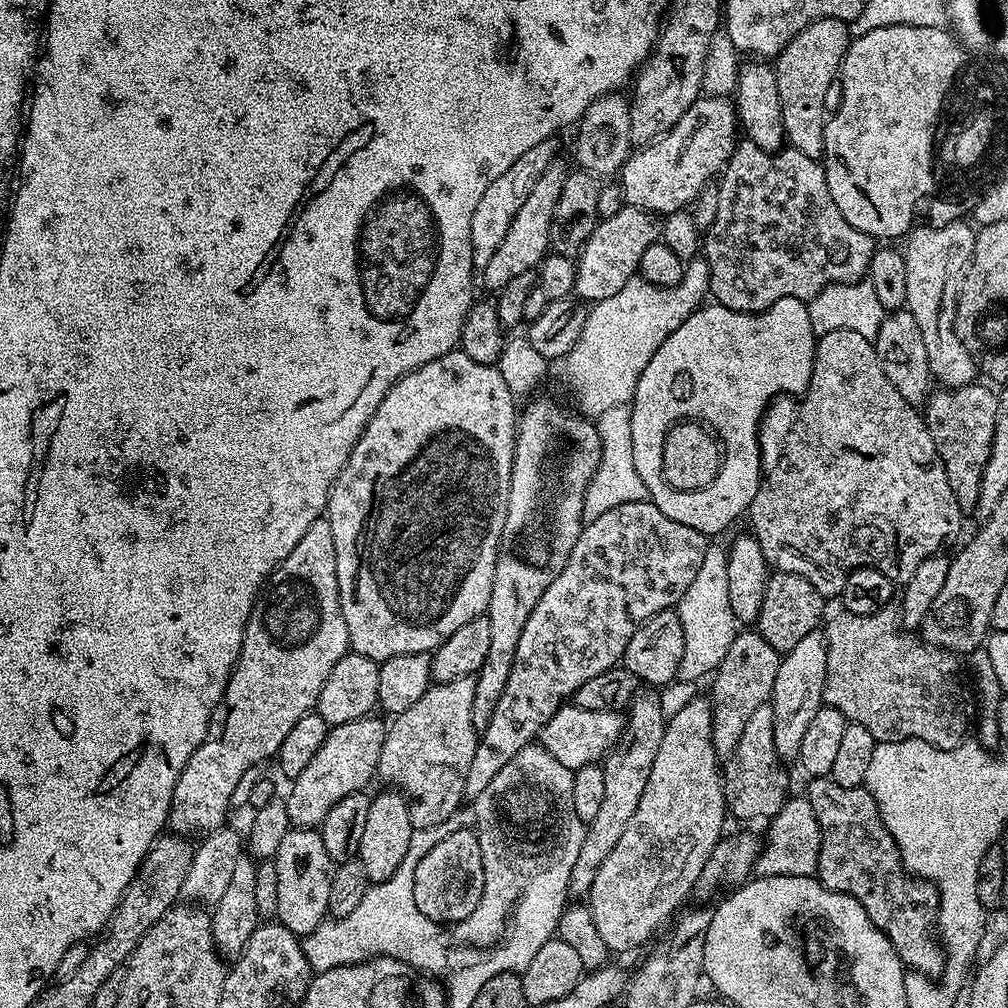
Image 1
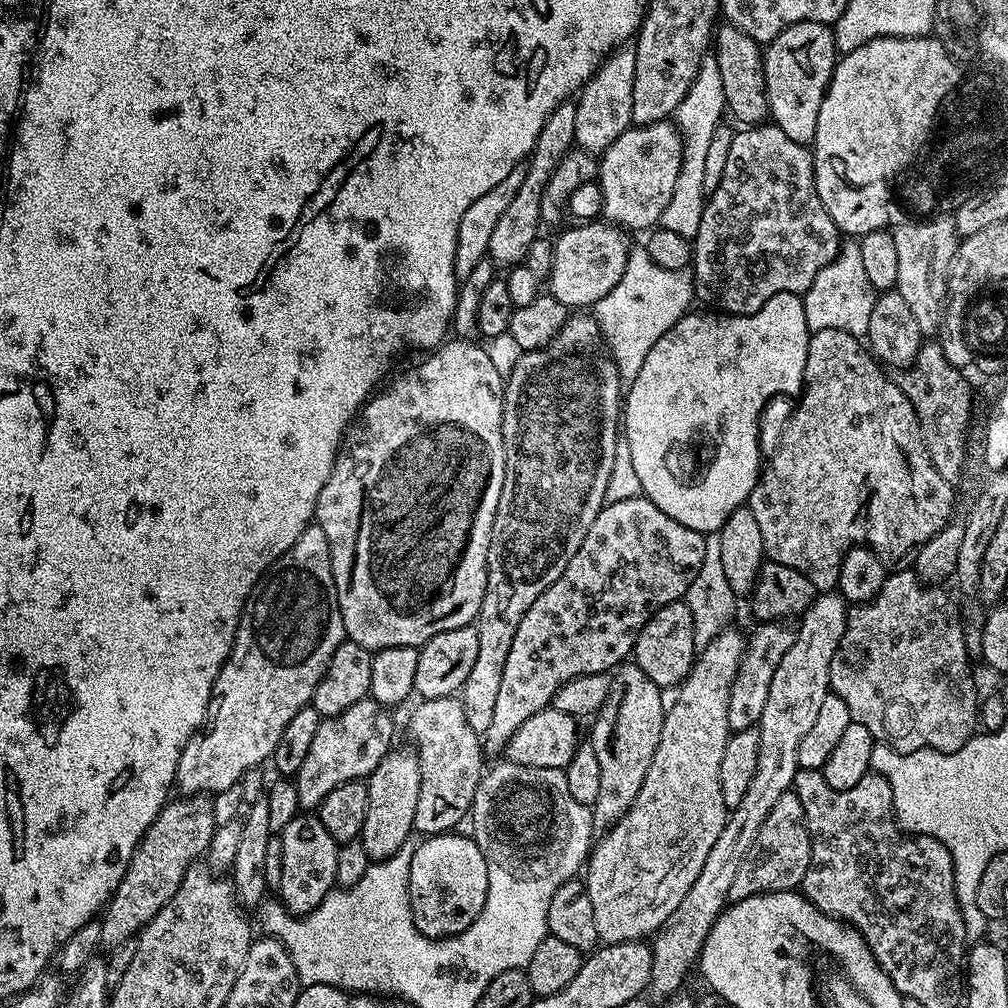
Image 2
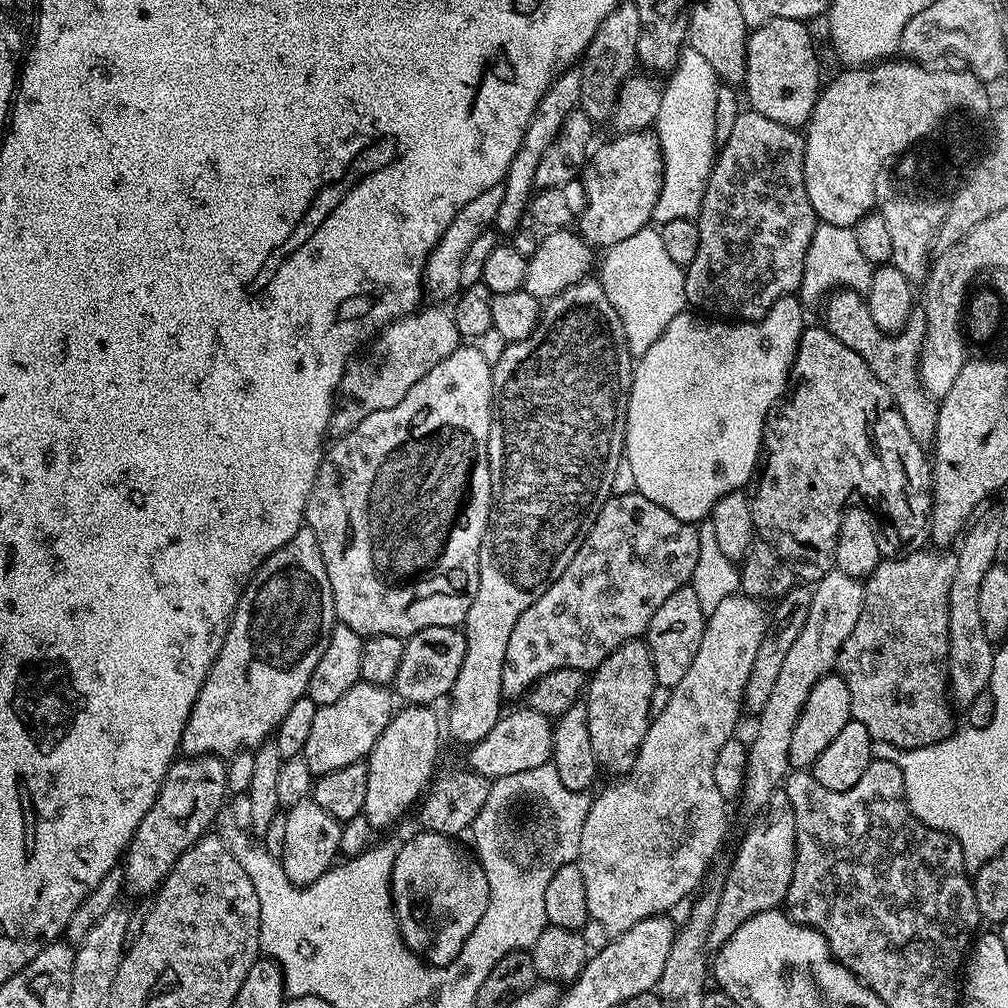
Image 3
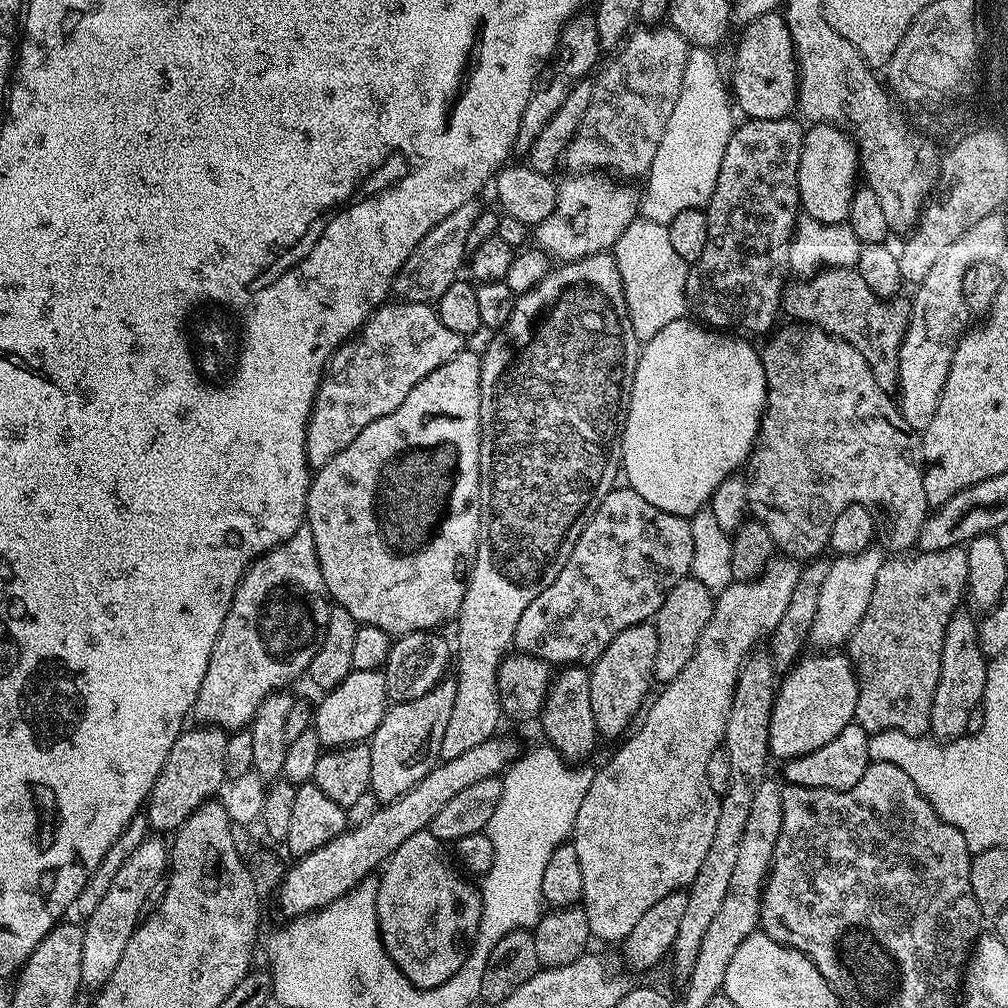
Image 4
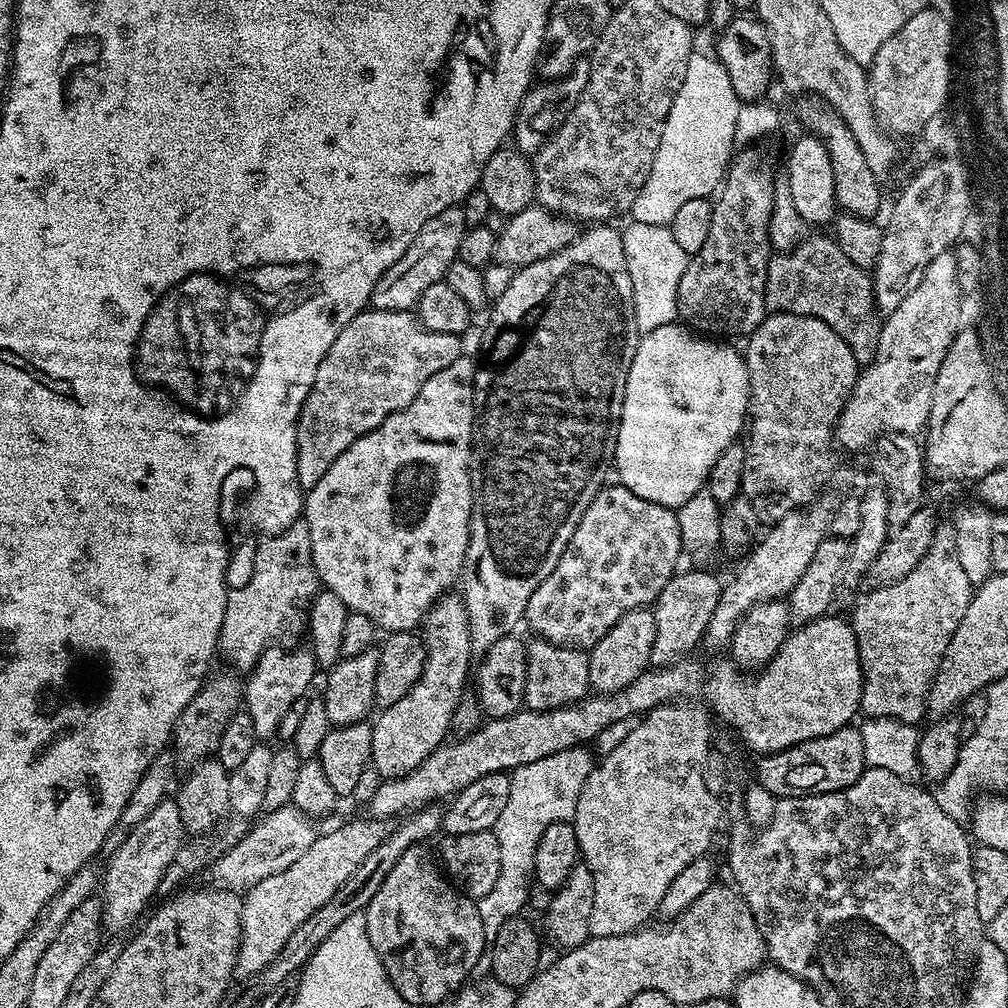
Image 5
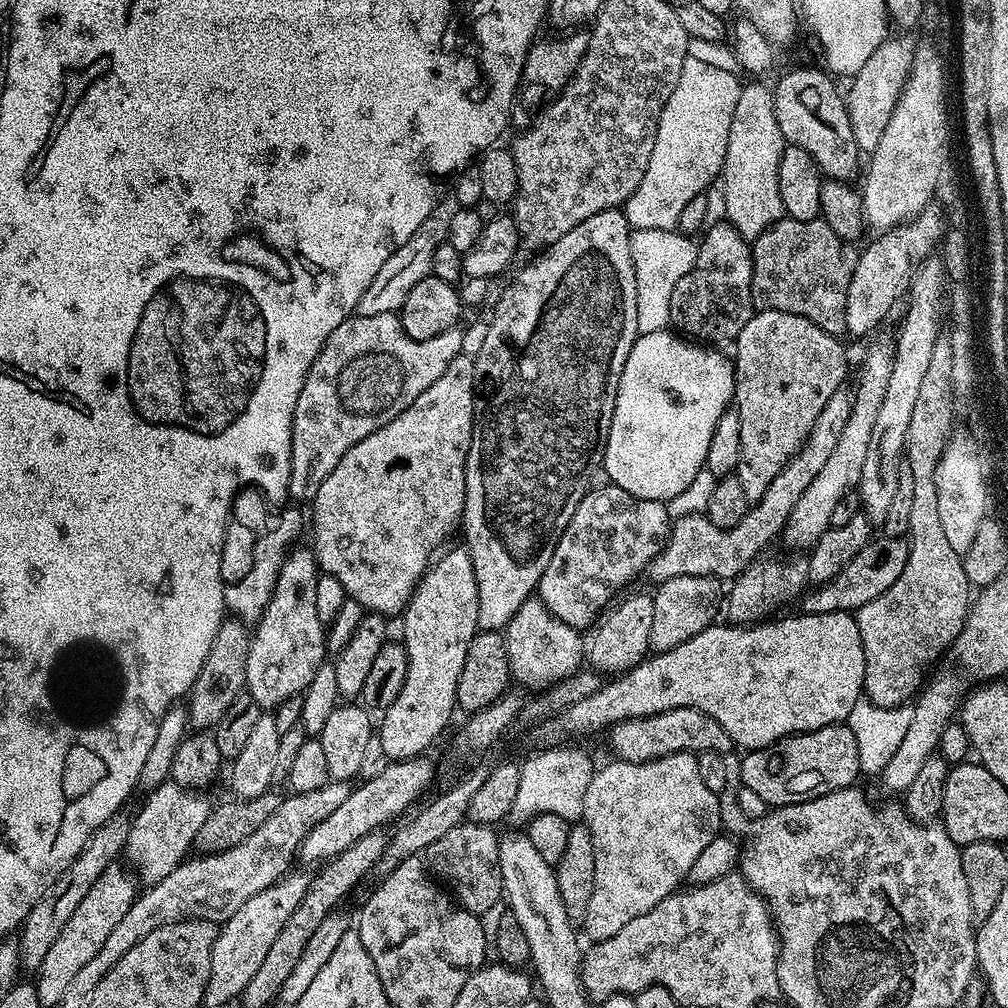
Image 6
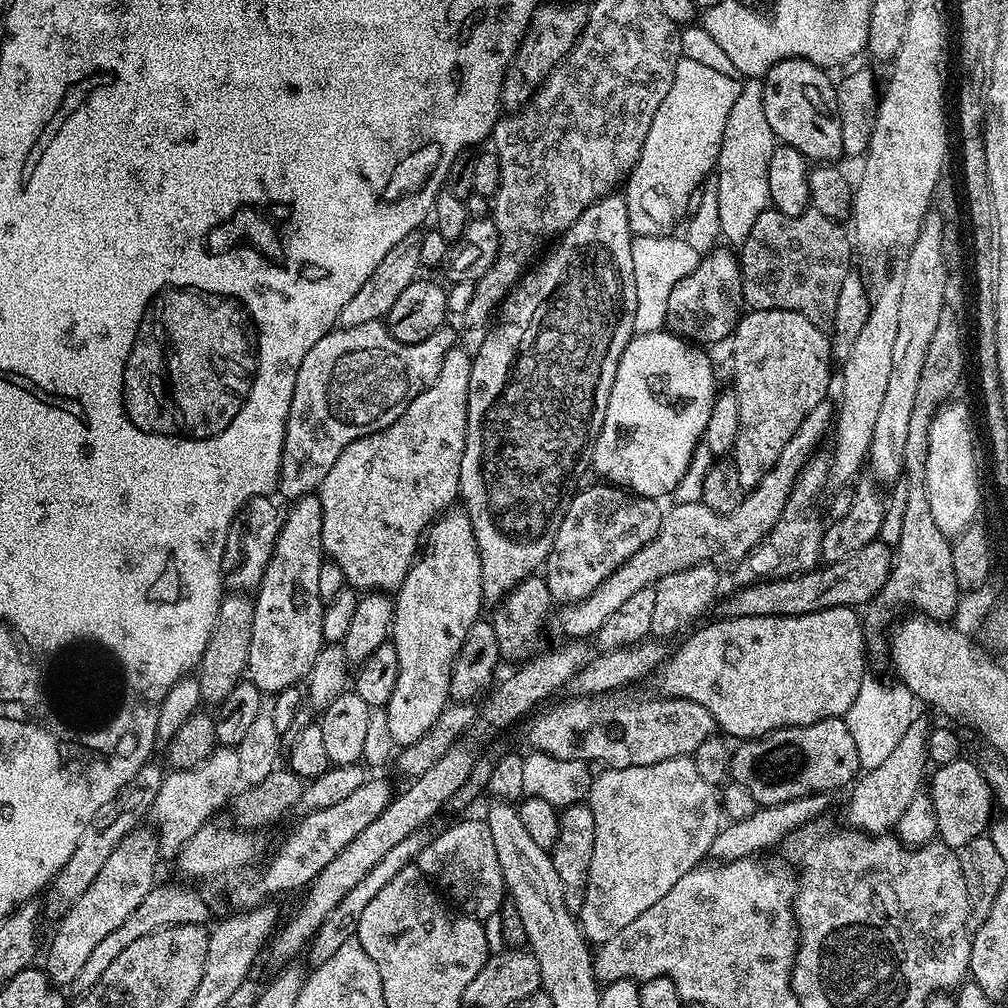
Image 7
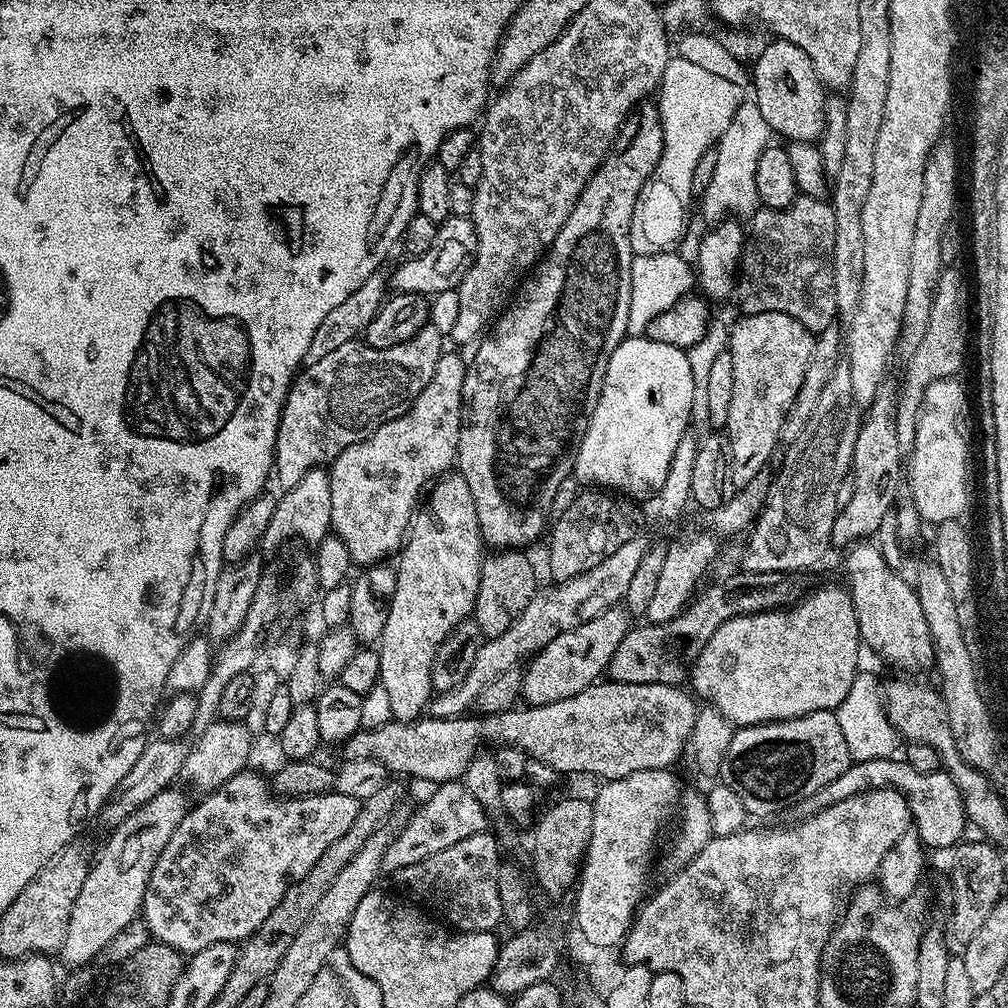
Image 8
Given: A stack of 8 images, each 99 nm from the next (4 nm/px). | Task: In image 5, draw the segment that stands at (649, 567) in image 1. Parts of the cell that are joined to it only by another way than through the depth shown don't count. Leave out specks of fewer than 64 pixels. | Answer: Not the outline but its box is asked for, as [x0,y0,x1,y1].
[524,483,684,650]

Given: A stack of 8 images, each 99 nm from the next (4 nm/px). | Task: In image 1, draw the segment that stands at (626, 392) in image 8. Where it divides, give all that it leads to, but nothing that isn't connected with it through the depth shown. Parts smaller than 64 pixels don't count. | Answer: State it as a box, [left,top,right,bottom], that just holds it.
[630,298,817,538]

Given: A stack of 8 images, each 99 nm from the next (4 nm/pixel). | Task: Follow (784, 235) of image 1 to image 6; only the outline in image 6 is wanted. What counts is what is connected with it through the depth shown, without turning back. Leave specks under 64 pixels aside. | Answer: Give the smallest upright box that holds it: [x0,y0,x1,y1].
[668,222,754,346]

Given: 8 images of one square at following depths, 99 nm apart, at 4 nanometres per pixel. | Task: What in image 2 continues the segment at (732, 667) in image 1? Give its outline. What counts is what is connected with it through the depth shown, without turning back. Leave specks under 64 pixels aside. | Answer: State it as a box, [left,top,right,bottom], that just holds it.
[728,622,797,732]

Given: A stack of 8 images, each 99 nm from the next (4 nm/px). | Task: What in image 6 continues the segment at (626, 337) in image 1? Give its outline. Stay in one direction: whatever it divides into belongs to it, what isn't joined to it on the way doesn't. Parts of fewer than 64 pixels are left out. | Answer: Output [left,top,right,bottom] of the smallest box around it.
[630,230,698,336]

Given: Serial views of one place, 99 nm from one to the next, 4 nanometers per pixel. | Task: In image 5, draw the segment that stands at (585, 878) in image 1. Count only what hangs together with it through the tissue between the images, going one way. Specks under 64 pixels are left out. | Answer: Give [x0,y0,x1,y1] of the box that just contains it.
[588,608,654,696]

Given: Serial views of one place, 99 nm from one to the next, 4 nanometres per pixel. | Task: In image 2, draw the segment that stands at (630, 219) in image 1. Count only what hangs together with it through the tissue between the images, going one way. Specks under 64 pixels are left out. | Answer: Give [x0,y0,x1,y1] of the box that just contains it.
[546,222,630,310]

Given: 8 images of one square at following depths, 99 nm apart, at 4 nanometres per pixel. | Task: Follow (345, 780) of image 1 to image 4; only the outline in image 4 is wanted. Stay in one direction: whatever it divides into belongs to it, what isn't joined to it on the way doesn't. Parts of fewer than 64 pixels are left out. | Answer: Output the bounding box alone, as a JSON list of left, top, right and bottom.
[314,668,390,749]

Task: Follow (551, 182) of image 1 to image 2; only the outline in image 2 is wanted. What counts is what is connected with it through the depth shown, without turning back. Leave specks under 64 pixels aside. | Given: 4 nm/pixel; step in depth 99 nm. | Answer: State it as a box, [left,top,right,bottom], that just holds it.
[488,102,576,266]

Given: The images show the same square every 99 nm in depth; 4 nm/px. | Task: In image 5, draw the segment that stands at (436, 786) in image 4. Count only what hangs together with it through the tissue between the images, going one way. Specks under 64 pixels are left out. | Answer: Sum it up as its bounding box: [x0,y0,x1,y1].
[235,818,390,978]

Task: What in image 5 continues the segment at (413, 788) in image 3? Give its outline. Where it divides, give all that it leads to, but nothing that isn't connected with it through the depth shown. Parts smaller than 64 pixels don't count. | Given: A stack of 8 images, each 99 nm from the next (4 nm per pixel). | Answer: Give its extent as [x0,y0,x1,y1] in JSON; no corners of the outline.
[372,594,474,778]

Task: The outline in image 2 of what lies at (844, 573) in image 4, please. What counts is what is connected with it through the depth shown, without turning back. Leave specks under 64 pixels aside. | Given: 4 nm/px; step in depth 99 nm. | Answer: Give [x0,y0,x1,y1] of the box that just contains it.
[647,591,849,1001]

